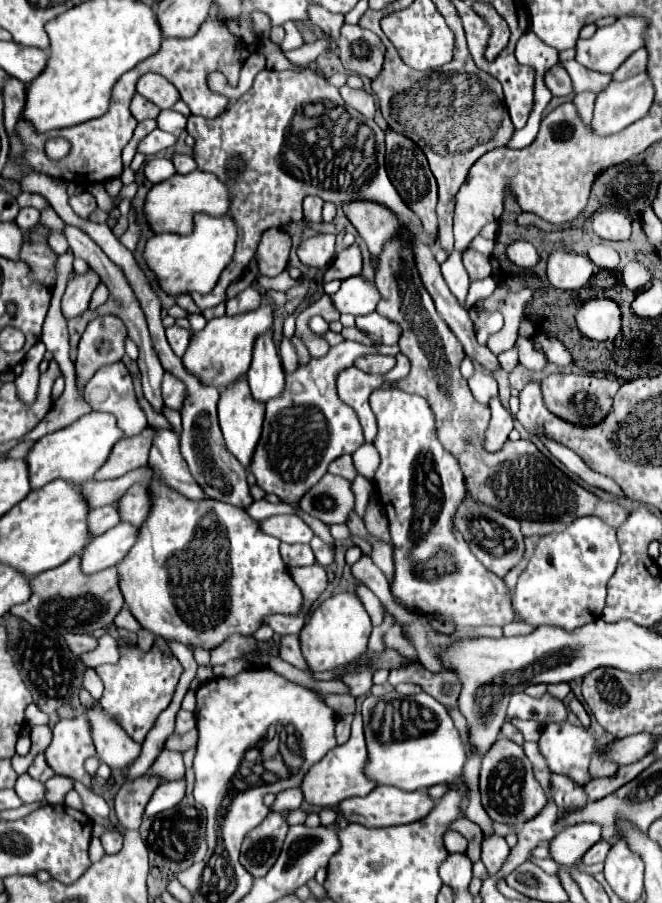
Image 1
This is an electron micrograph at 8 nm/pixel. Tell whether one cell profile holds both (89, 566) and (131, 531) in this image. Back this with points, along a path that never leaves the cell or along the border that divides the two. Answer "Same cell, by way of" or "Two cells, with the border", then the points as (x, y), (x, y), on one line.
Same cell, by way of (110, 546)

